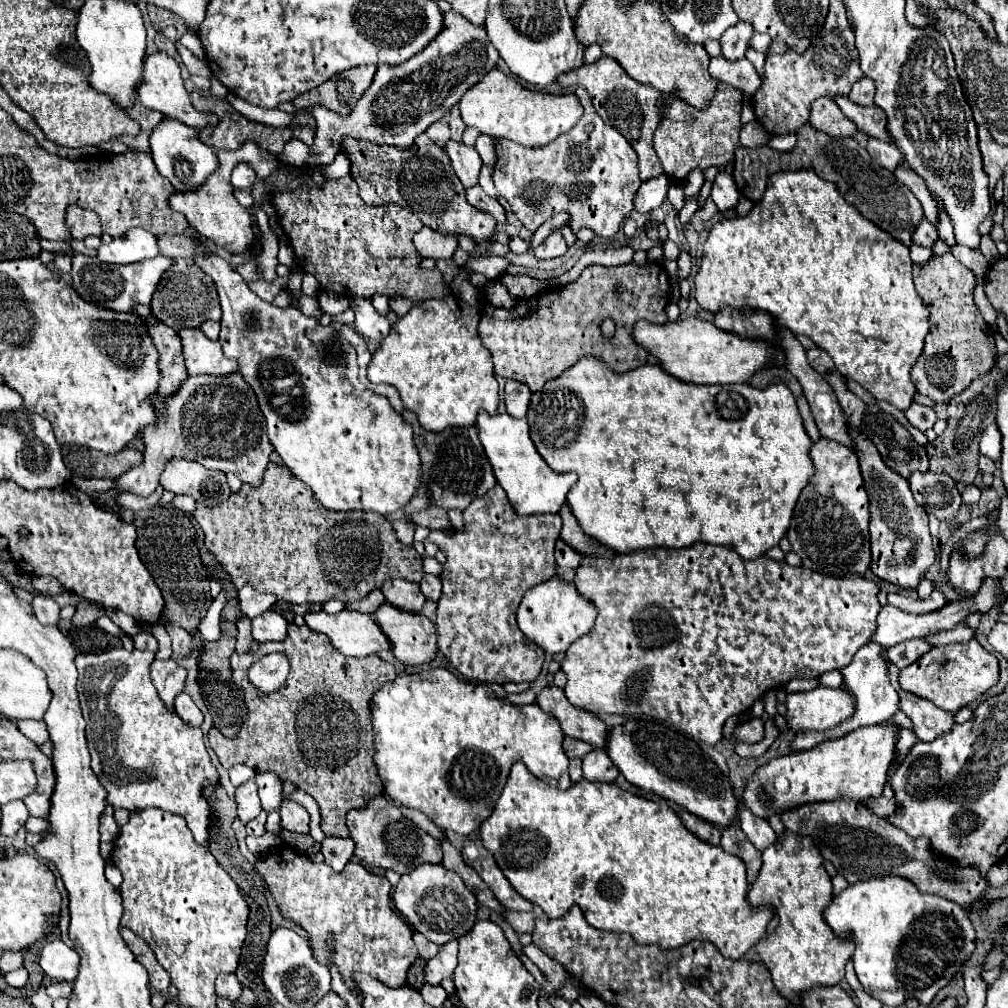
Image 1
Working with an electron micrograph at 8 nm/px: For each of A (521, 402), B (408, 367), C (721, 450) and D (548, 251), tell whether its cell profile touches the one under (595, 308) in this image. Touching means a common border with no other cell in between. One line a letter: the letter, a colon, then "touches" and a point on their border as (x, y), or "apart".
A: touches (521, 382)
B: touches (486, 348)
C: touches (598, 360)
D: apart

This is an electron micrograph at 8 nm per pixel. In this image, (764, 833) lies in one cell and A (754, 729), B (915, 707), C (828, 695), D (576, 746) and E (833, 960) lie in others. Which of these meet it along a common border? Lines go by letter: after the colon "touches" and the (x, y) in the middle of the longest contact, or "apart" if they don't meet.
A: apart
B: apart
C: apart
D: apart
E: touches (771, 844)

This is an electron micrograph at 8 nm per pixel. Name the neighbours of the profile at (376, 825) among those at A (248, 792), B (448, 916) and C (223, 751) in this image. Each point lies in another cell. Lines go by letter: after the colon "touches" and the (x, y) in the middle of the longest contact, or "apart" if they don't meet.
A: apart
B: touches (419, 866)
C: touches (356, 808)

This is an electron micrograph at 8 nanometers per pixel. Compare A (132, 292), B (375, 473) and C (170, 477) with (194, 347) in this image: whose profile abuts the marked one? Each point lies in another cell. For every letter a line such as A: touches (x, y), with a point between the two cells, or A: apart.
A: apart
B: touches (227, 356)
C: apart

